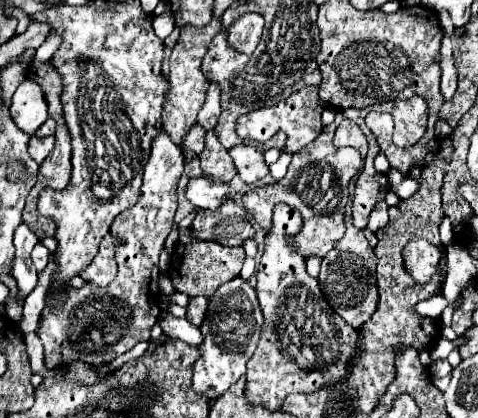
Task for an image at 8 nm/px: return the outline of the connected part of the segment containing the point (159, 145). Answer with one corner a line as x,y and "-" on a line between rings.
161,132
159,138
153,140
151,156
145,164
137,204
121,212
109,230
115,238
121,238
115,246
119,266
117,278
105,288
99,288
93,282
85,282
81,288
69,288
67,298
55,306
55,310
51,310
51,306
43,308
37,334
45,346
45,366
49,370
57,368
59,362
75,360
109,364
131,350
137,342
149,340
151,328
161,316
157,264
177,210
177,184
183,174
183,164
185,160
181,150
171,142
167,132

